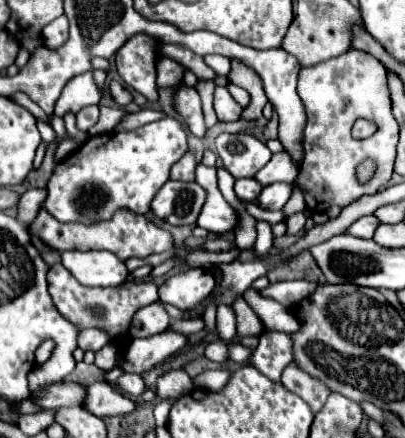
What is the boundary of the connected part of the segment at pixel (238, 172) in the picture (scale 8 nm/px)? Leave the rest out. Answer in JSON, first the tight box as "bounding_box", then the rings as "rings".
{"bounding_box":[215,134,273,178],"rings":[[[221,134],[215,144],[223,166],[233,178],[253,178],[273,156],[271,150],[251,134]]]}

